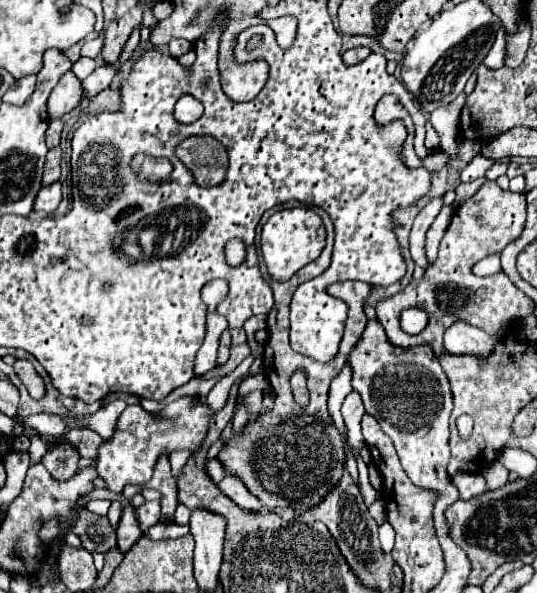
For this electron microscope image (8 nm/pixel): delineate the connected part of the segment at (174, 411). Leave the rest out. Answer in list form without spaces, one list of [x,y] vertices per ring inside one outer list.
[[[181,397],[169,403],[163,409],[163,415],[167,419],[155,421],[151,413],[143,411],[139,405],[129,405],[123,411],[113,439],[101,443],[99,449],[97,469],[99,469],[99,477],[105,481],[105,487],[109,491],[121,493],[127,483],[135,483],[135,485],[147,483],[153,475],[153,467],[159,455],[171,455],[173,451],[181,451],[181,449],[189,449],[191,453],[199,451],[211,419],[207,403],[197,401],[193,405],[193,397]]]

